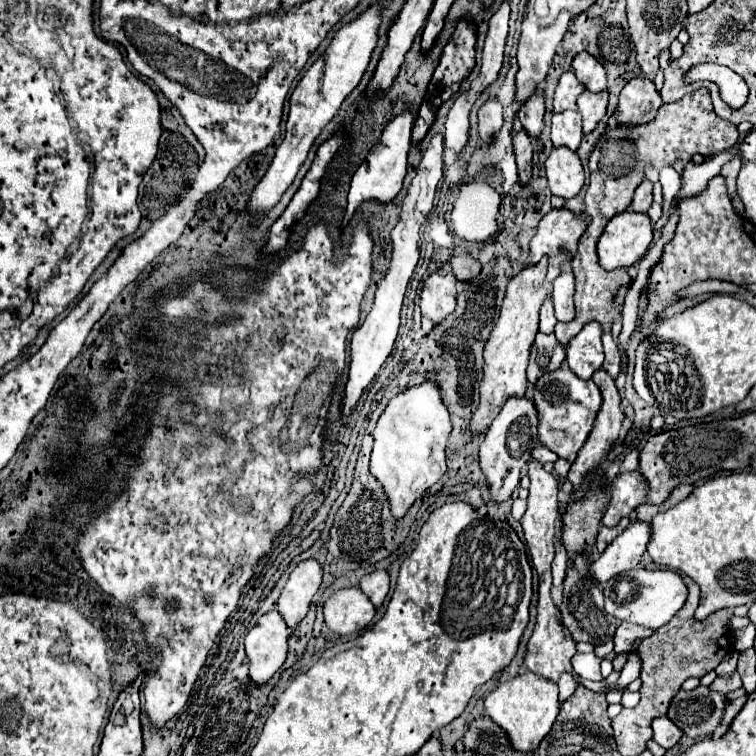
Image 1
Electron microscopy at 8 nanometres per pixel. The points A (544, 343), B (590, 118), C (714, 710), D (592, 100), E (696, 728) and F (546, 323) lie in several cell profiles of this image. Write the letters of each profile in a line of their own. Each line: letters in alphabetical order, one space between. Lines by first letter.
A
B D
C E
F

